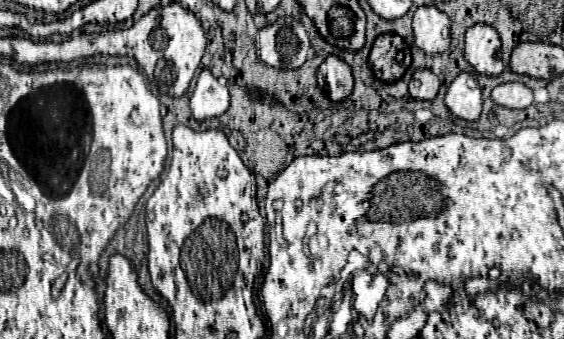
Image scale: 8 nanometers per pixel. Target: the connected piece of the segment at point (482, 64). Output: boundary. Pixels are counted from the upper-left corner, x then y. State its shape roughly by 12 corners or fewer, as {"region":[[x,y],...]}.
{"region":[[493,26],[465,34],[465,60],[483,76],[505,68]]}

